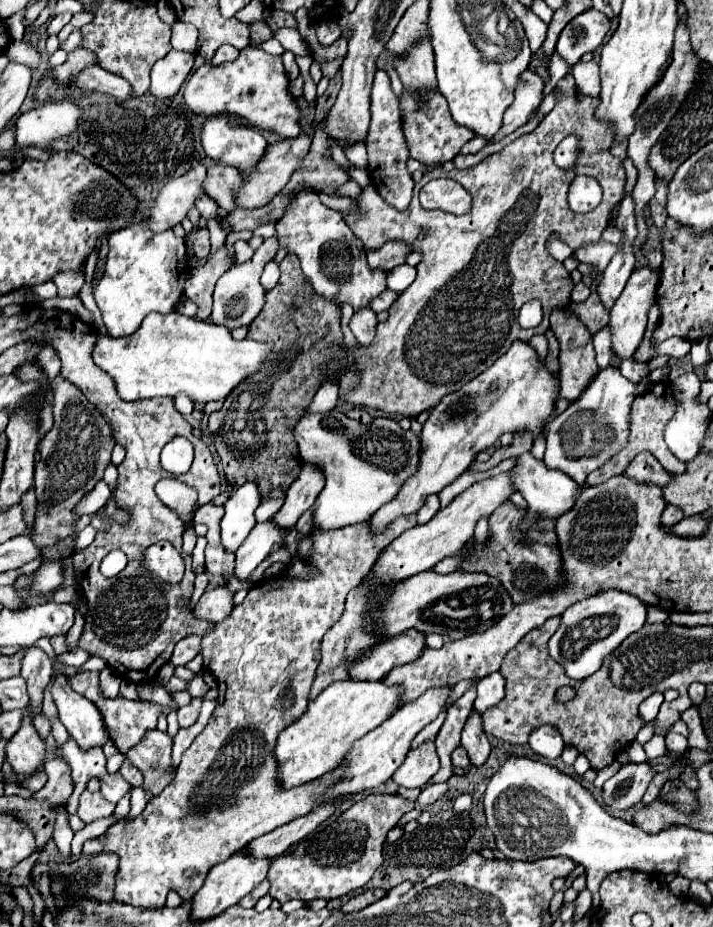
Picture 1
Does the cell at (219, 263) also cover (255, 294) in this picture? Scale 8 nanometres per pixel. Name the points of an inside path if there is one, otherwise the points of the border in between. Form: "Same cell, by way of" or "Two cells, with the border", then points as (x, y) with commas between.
Two cells, with the border (210, 319), (215, 285), (223, 276), (223, 273), (226, 273), (232, 265)

